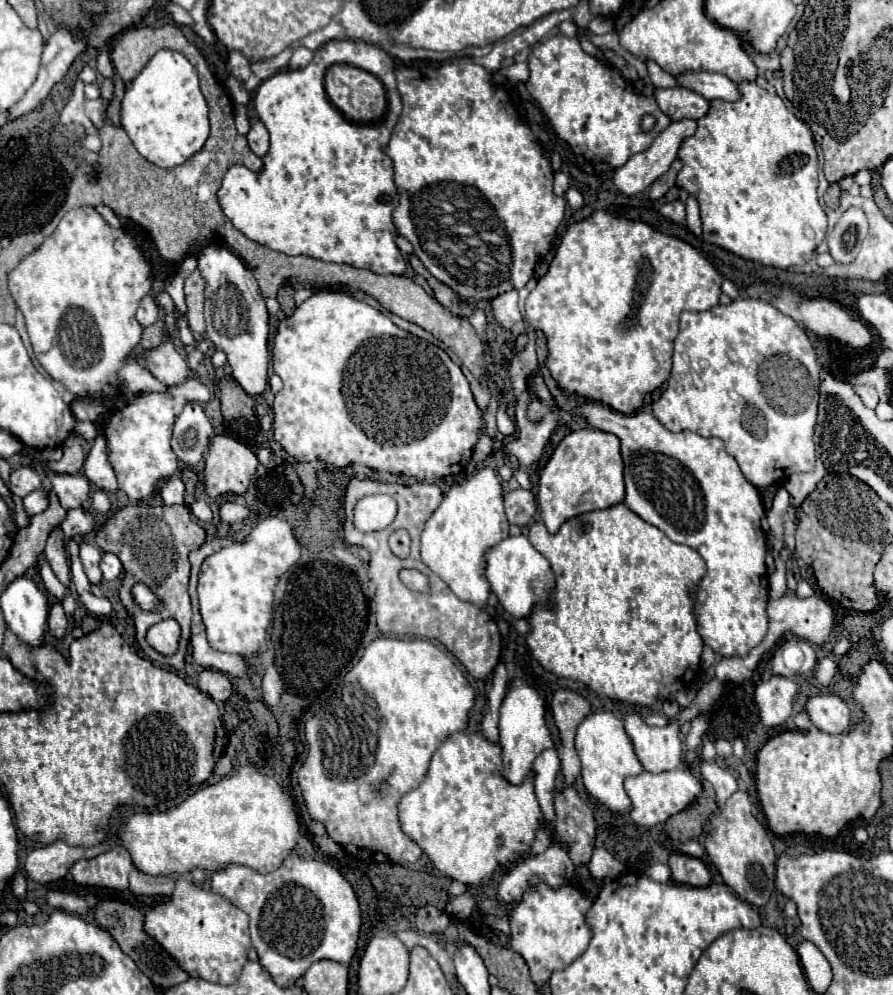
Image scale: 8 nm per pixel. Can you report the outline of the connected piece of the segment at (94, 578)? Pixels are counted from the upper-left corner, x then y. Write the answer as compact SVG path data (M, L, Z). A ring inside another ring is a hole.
M82 542L80 544L80 560L82 560L82 566L84 566L84 572L88 576L90 582L98 584L102 580L102 572L98 568L98 562L100 562L100 550L88 542Z

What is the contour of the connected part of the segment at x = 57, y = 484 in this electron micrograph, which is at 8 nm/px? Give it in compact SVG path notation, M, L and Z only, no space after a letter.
M47 469L45 471L50 476L52 488L58 494L60 504L66 510L80 508L82 502L86 502L90 492L90 480L84 474L52 474Z

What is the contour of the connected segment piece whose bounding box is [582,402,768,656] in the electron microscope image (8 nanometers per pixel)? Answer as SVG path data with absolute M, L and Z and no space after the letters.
M586 402L582 404L582 414L592 428L612 432L620 438L626 480L624 504L642 520L660 528L670 540L694 548L704 558L708 574L696 594L698 632L704 644L720 656L746 656L768 632L768 570L764 562L768 524L758 488L742 476L734 456L724 450L722 440L702 438L690 430L670 432L650 412L626 416L608 406Z

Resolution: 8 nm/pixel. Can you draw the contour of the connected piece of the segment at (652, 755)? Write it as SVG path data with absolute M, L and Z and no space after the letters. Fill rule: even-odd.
M630 712L624 724L628 736L634 742L636 756L646 772L660 774L676 770L682 764L682 742L678 738L678 722L670 722L664 728L646 726L636 712Z

